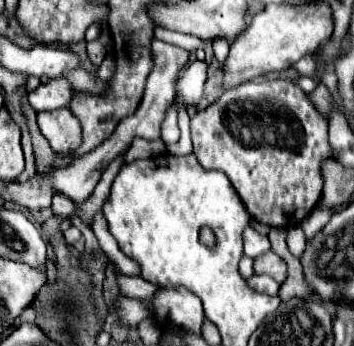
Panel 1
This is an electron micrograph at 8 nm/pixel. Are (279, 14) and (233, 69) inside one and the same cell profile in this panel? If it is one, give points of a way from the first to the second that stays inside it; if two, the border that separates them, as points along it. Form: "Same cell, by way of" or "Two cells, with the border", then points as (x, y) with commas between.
Same cell, by way of (265, 45)

